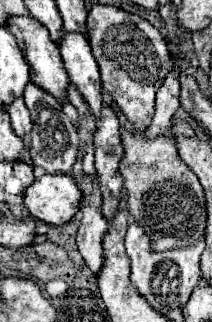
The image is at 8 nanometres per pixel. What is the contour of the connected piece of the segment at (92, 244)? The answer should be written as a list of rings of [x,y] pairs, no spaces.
[[[84,174],[80,188],[84,192],[84,200],[82,200],[82,220],[80,220],[80,228],[76,234],[76,244],[80,254],[84,256],[88,268],[98,274],[102,262],[104,262],[104,254],[102,254],[102,236],[108,230],[108,222],[100,212],[100,202],[102,202],[102,192],[98,188],[98,176],[90,178],[88,174]]]

